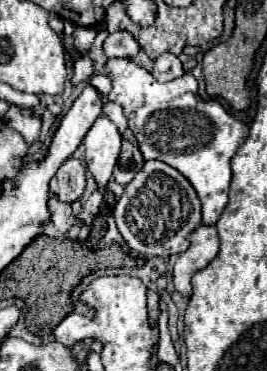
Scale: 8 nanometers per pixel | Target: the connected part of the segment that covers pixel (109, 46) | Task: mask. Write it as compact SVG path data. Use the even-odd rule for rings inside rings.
M113 32L103 42L107 58L133 58L139 52L137 40L129 32Z

